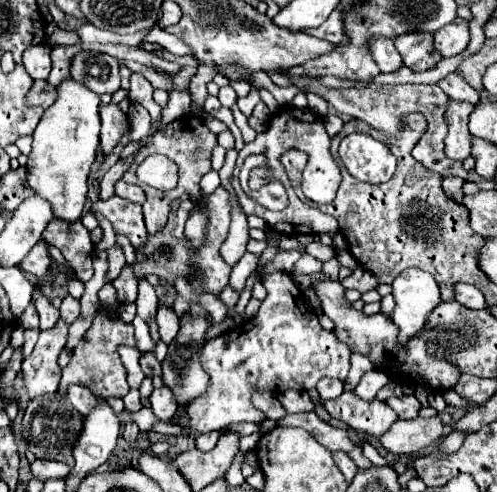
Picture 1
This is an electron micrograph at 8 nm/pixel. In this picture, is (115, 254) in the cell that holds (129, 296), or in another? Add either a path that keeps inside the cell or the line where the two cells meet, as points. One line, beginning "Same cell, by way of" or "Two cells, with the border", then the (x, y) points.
Two cells, with the border (111, 282), (116, 277), (118, 277), (118, 275), (120, 275), (120, 271), (123, 269), (123, 266), (127, 262)

